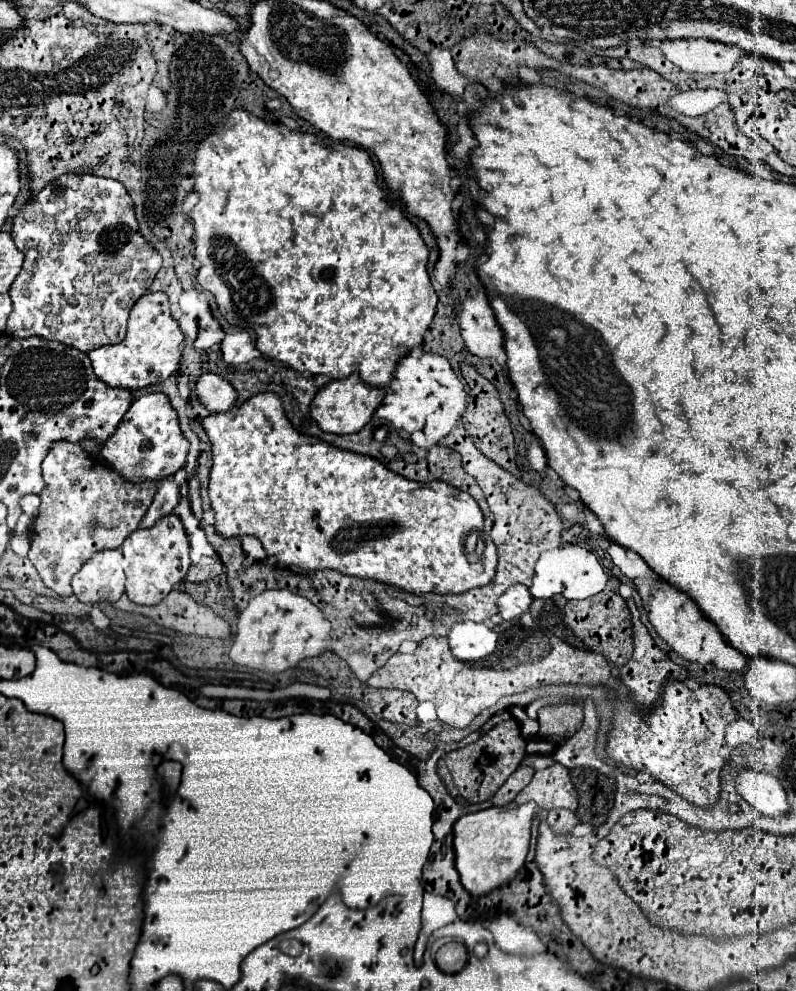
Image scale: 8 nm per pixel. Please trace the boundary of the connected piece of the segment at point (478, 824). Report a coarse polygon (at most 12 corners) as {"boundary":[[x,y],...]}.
{"boundary":[[537,805],[463,815],[455,865],[481,897],[525,865]]}

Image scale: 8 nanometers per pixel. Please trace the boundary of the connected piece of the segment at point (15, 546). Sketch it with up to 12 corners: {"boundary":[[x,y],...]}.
{"boundary":[[29,535],[11,537],[11,549],[27,557],[31,539]]}

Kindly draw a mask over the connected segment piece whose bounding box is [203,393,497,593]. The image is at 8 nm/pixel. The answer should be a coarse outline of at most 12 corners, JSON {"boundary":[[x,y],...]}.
{"boundary":[[203,427],[215,531],[411,593],[493,581],[477,501],[299,433]]}

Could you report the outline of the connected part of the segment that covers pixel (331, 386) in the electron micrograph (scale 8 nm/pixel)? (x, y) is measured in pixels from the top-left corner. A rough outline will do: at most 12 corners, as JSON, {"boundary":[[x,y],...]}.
{"boundary":[[359,375],[329,381],[311,401],[327,433],[357,433],[385,391]]}

